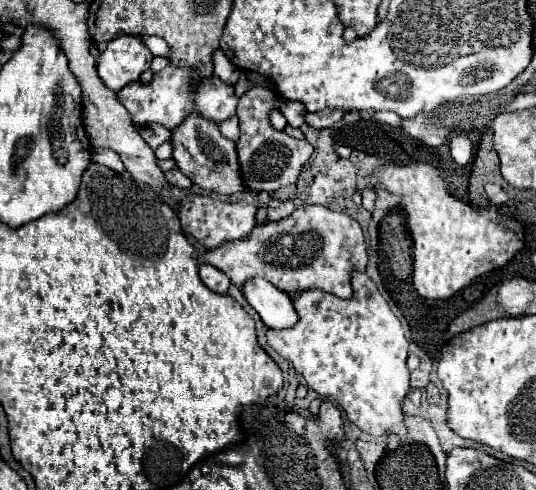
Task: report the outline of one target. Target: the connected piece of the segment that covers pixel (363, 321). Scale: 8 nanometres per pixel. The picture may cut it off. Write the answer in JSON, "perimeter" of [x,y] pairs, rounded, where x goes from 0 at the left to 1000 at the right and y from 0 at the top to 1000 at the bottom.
{"perimeter":[[[660,553],[655,567],[655,588],[659,588],[659,604],[655,604],[651,612],[629,608],[629,604],[610,600],[610,596],[603,596],[603,592],[562,592],[562,596],[554,596],[550,604],[543,604],[547,624],[550,624],[550,637],[554,637],[554,645],[558,645],[554,665],[547,665],[547,669],[528,669],[528,673],[509,673],[509,669],[502,669],[502,673],[498,673],[498,702],[502,702],[524,731],[539,735],[539,739],[550,747],[554,763],[562,763],[562,767],[569,771],[573,788],[584,792],[584,796],[595,804],[595,812],[618,812],[618,816],[625,816],[629,829],[644,841],[647,857],[659,861],[666,873],[674,873],[677,882],[685,882],[685,886],[692,886],[692,890],[711,890],[715,882],[737,882],[737,886],[744,886],[744,890],[752,894],[759,878],[756,878],[756,869],[752,869],[752,833],[748,833],[748,820],[752,820],[752,812],[756,812],[759,800],[763,800],[763,755],[759,755],[759,747],[756,747],[756,735],[759,735],[759,694],[756,694],[752,669],[748,669],[748,657],[744,657],[741,645],[729,637],[726,620],[718,616],[718,608],[711,604],[711,596],[703,592],[703,584],[696,580],[696,571],[692,571],[683,557]]]}

